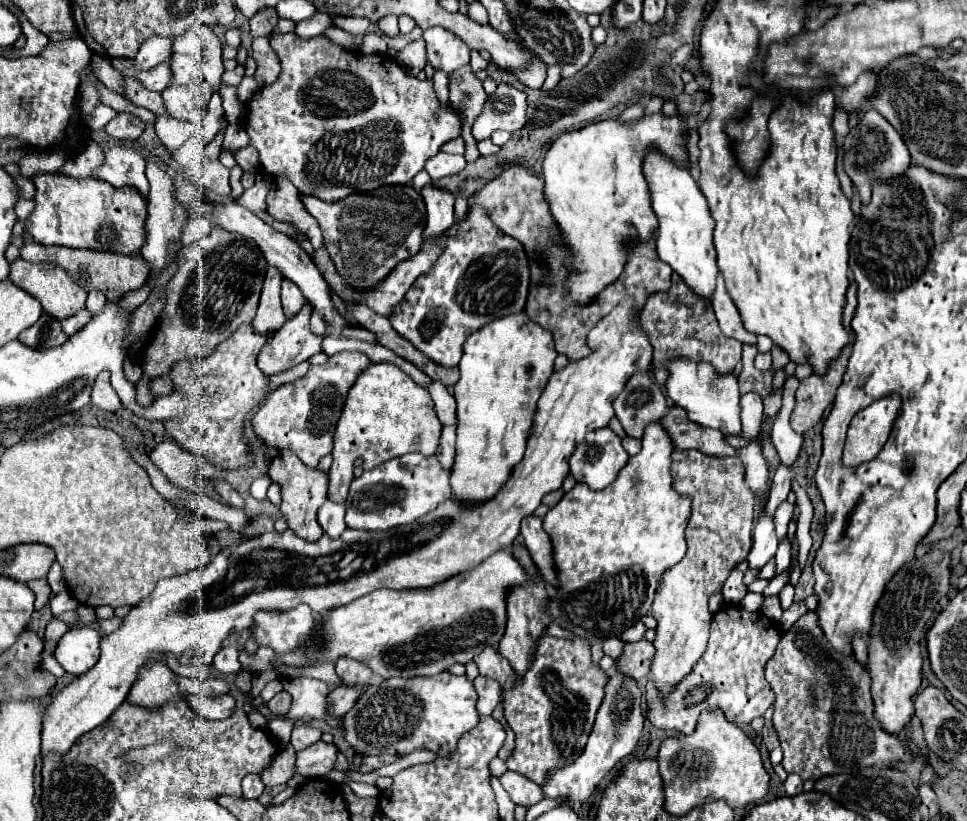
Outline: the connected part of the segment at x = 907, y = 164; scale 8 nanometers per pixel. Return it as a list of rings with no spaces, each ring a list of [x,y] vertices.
[[[873,108],[865,110],[855,126],[849,128],[849,134],[843,142],[843,166],[851,182],[857,186],[861,204],[865,206],[871,200],[871,186],[875,180],[891,182],[903,176],[911,168],[911,154],[899,136],[899,132]]]

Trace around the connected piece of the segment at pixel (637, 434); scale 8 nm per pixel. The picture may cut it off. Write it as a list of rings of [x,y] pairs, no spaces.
[[[633,374],[625,390],[613,402],[613,408],[625,432],[633,438],[641,438],[645,426],[661,420],[669,410],[665,392],[649,374]]]

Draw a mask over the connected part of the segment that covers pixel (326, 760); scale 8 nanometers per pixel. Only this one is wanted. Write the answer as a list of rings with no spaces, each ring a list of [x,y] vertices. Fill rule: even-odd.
[[[317,742],[305,750],[299,750],[295,754],[295,774],[305,776],[305,778],[321,778],[327,776],[333,770],[337,746],[335,744],[325,744]]]

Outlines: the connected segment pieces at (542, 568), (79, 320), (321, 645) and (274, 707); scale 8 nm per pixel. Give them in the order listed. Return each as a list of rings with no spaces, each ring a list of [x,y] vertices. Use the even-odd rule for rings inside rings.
[[[533,514],[523,518],[521,538],[523,538],[523,544],[527,546],[535,566],[543,574],[543,578],[549,584],[555,582],[555,570],[553,570],[553,558],[551,558],[553,556],[553,548],[551,548],[549,536],[545,534],[545,530],[541,526],[541,518],[537,518]]]
[[[83,308],[83,310],[79,310],[79,314],[73,314],[71,318],[61,320],[61,324],[63,324],[65,334],[73,336],[73,334],[75,334],[75,332],[79,332],[79,330],[89,322],[89,320],[91,320],[91,312],[89,312],[87,308]]]
[[[499,550],[497,554],[493,554],[491,558],[485,558],[479,566],[475,566],[475,570],[467,570],[467,572],[463,572],[463,574],[457,574],[455,578],[449,578],[449,580],[445,580],[445,582],[439,582],[439,584],[435,584],[435,586],[431,586],[431,588],[419,588],[419,590],[389,590],[389,588],[381,588],[381,590],[375,590],[375,592],[371,592],[371,594],[365,594],[363,598],[359,598],[359,600],[355,600],[355,602],[351,602],[351,604],[347,604],[347,606],[331,608],[331,610],[327,610],[327,612],[321,616],[321,620],[313,626],[313,630],[311,630],[311,634],[307,636],[307,640],[301,642],[301,646],[295,648],[293,652],[283,652],[283,654],[279,654],[279,652],[275,652],[275,650],[271,650],[271,648],[261,646],[255,654],[247,654],[247,650],[243,648],[243,650],[239,652],[239,662],[241,662],[241,666],[243,666],[245,670],[251,670],[251,672],[255,672],[255,674],[261,674],[261,672],[267,672],[267,670],[277,672],[275,662],[281,662],[281,664],[291,666],[291,668],[311,668],[311,666],[319,666],[319,664],[323,664],[323,662],[337,662],[339,658],[347,656],[347,658],[353,658],[353,660],[357,660],[357,662],[363,662],[363,664],[369,666],[377,676],[381,676],[381,678],[385,678],[385,680],[387,680],[387,678],[393,678],[393,676],[401,676],[401,678],[435,676],[435,674],[441,674],[441,672],[449,670],[449,666],[453,666],[453,664],[467,664],[467,662],[471,662],[477,654],[481,654],[487,646],[497,646],[497,644],[499,644],[499,640],[501,640],[501,636],[503,636],[503,632],[505,632],[505,622],[507,622],[507,612],[505,612],[505,594],[507,594],[507,588],[511,588],[511,586],[523,586],[525,580],[527,580],[527,578],[525,578],[525,572],[523,572],[521,564],[515,560],[513,552],[511,552],[511,550]]]
[[[279,692],[277,696],[273,696],[269,702],[267,702],[267,708],[275,714],[275,716],[285,716],[291,708],[291,694],[289,692]]]

